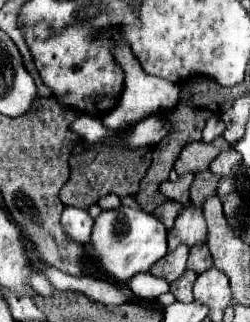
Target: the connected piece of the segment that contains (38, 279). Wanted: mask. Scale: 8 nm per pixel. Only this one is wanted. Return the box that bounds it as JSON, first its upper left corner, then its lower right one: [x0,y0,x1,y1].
[28,274,54,296]

